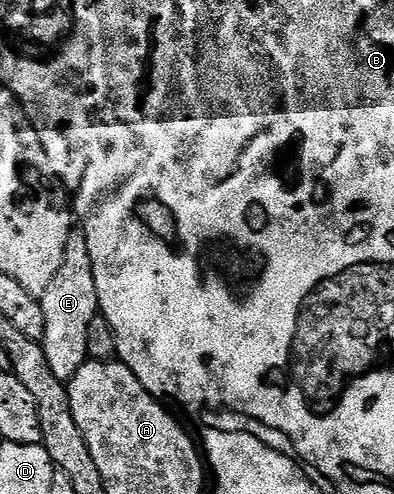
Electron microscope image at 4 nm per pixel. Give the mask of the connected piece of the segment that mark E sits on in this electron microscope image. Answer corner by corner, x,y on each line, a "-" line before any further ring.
73,230
72,236
66,241
66,253
62,253
62,269
54,273
54,281
50,281
50,286
44,295
39,296
39,301
46,317
46,333
42,340
46,361
50,361
54,377
61,381
71,381
80,367
89,361
86,333
90,333
90,321
97,319
100,309
90,249
86,245
83,230

